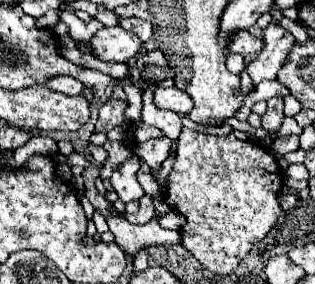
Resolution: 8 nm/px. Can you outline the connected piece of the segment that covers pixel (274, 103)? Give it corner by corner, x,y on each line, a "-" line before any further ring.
272,97
266,101
268,103
268,109
266,113
262,115
262,127
266,131
278,131
280,125
282,125
282,119
284,119
284,113
282,113
282,107
284,107
284,99
282,97

